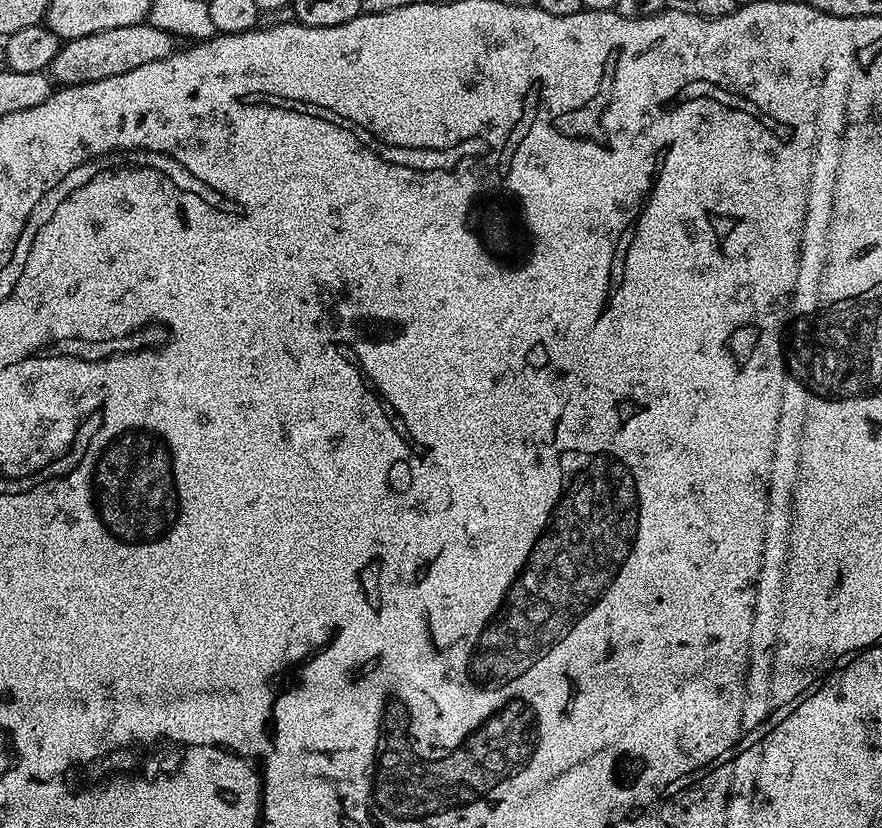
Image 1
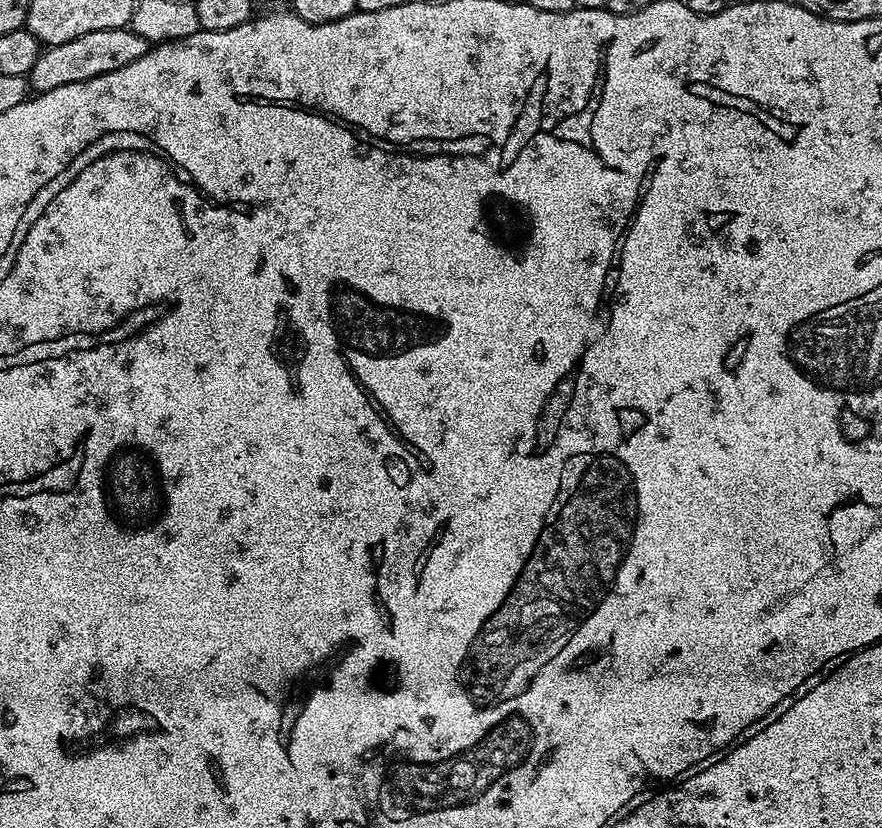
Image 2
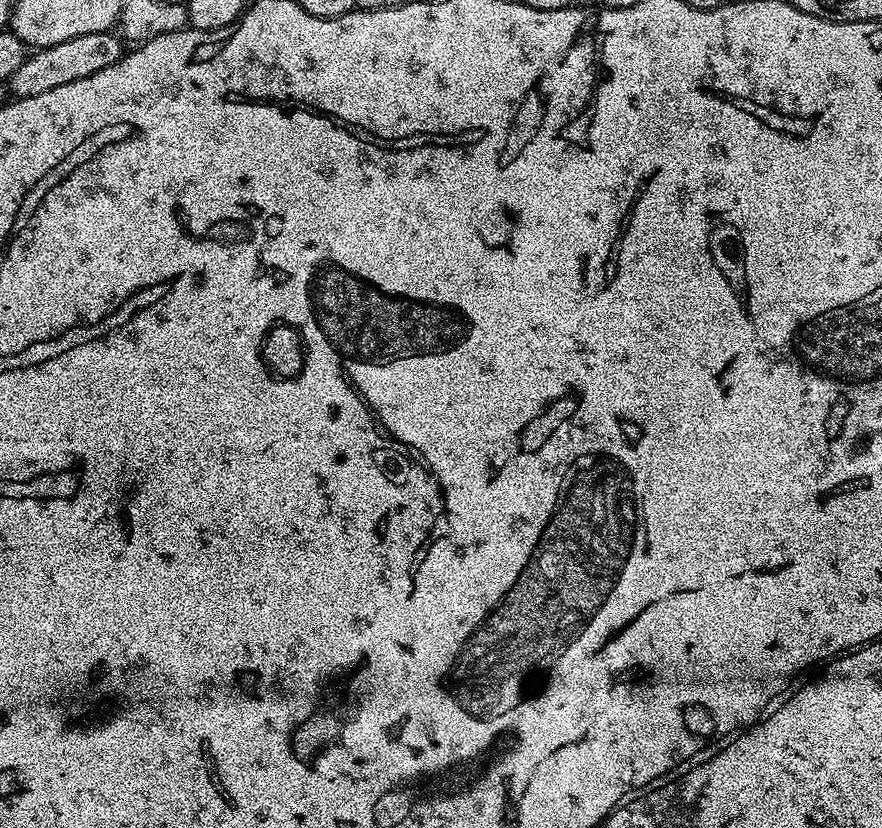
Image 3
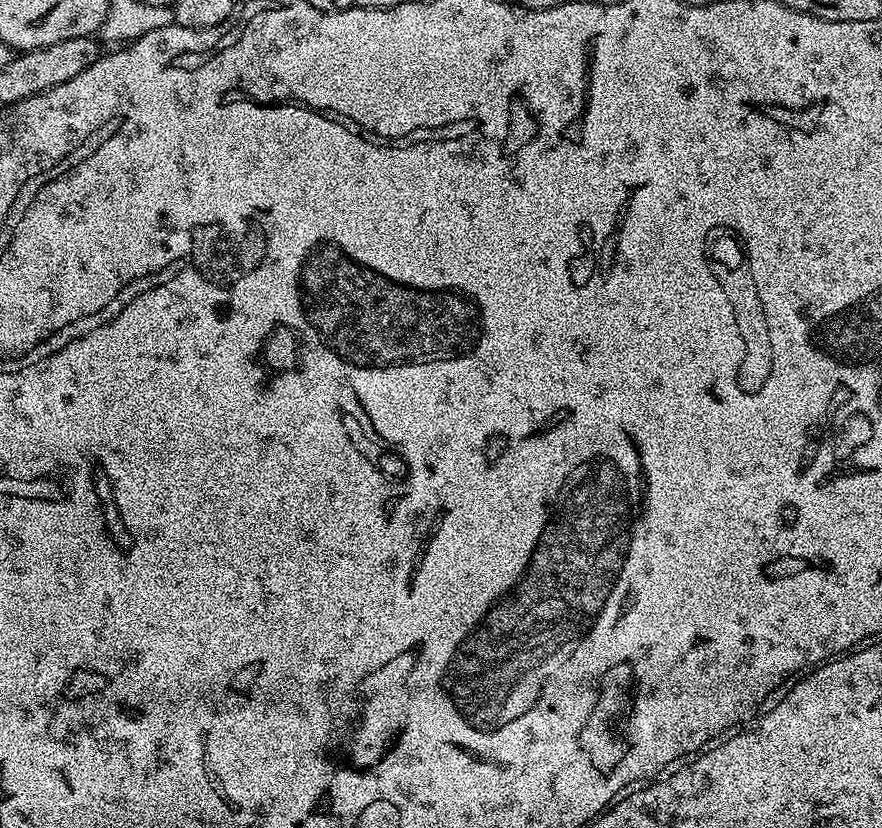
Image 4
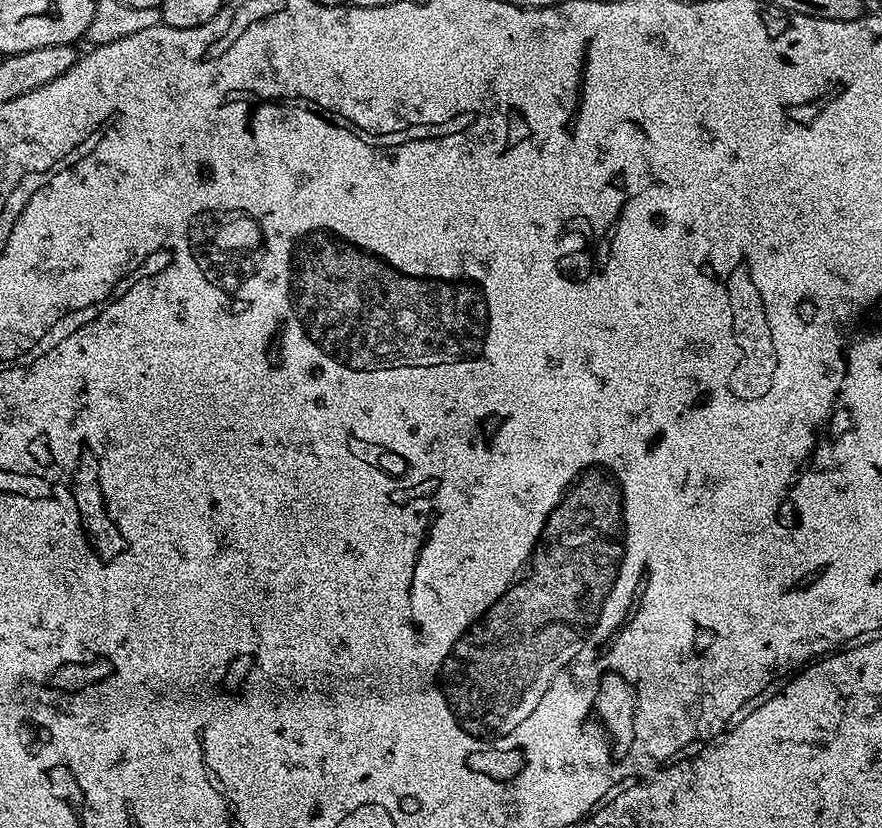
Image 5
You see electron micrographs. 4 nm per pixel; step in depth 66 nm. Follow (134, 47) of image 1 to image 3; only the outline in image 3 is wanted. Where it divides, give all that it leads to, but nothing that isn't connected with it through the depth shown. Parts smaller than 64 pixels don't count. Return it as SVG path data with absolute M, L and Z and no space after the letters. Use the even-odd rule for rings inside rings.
M115 31L82 34L79 38L58 42L58 46L37 48L24 59L18 70L14 70L10 81L11 95L16 98L34 98L34 94L47 94L57 86L78 82L78 78L90 78L90 74L98 74L98 70L114 66L114 62L121 60L125 51L125 41Z

